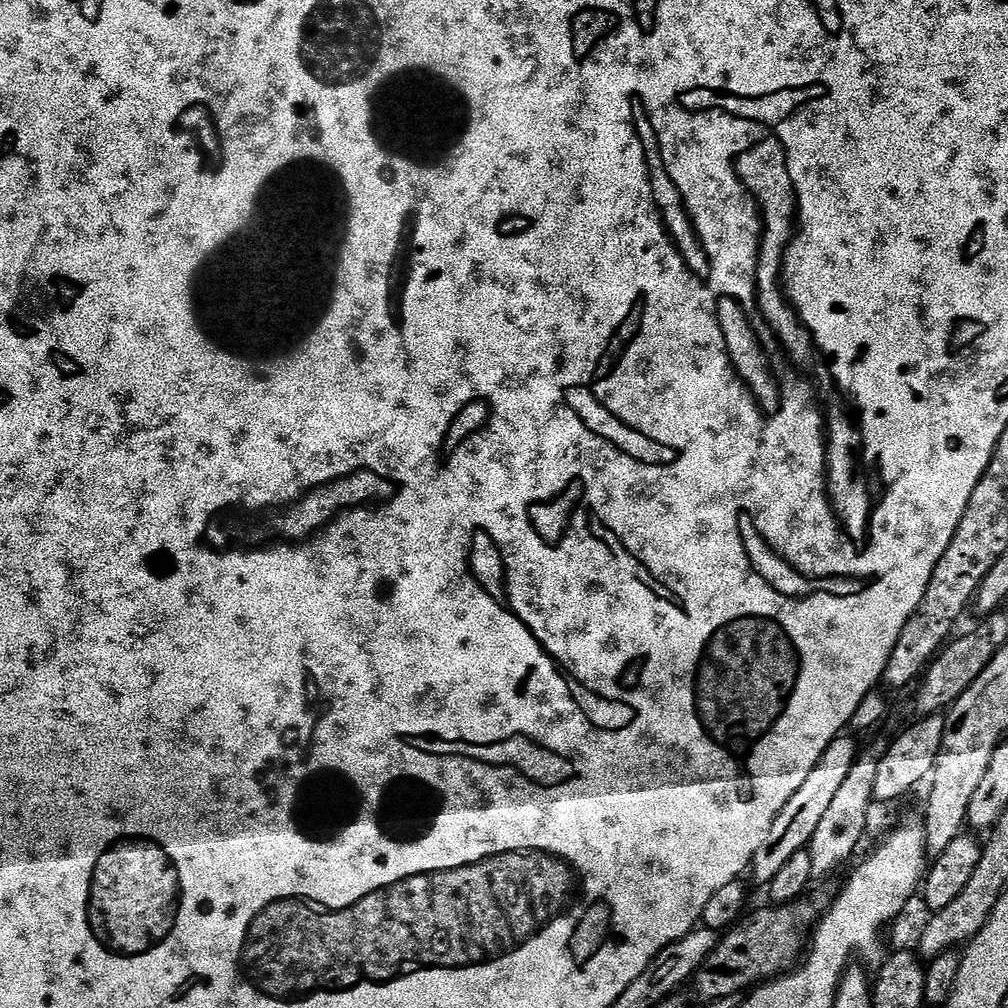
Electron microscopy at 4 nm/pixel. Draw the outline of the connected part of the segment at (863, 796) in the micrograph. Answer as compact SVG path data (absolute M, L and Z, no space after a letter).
M876 744L869 752L861 751L856 757L850 774L842 782L842 787L830 801L821 819L814 830L814 838L810 838L807 852L810 854L810 866L813 877L832 876L852 855L856 847L864 840L864 831L868 828L868 811L874 807L874 777L878 774L878 762L884 754L885 745Z

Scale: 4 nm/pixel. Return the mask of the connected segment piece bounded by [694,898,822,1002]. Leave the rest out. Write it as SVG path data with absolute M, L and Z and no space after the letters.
M801 898L790 904L767 906L768 908L754 913L753 916L745 915L735 927L725 931L715 950L696 971L694 985L696 984L697 994L705 1002L721 1000L727 996L740 996L773 978L793 971L794 965L805 951L806 941L811 937L822 915L822 908L808 899Z

